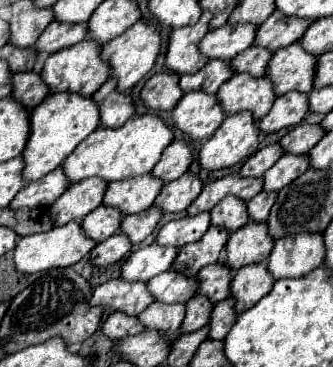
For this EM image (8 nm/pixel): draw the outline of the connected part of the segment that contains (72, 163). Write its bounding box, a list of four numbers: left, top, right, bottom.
[62,113,174,183]

